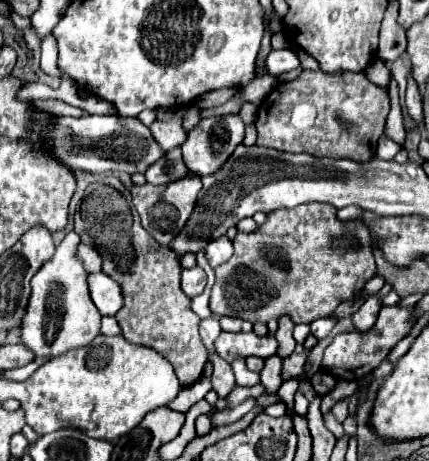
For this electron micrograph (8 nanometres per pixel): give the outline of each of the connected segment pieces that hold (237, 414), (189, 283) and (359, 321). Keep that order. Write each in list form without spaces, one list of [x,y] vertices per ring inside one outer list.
[[[250,397],[250,399],[246,399],[244,403],[240,403],[240,405],[234,405],[234,407],[228,407],[228,409],[224,409],[224,411],[216,411],[214,415],[212,415],[212,425],[214,427],[220,427],[220,425],[230,425],[230,423],[234,423],[234,421],[238,421],[238,419],[242,419],[252,407],[256,405],[256,399],[254,397]]]
[[[192,267],[192,269],[182,269],[182,275],[180,275],[180,281],[182,281],[182,291],[188,295],[188,297],[194,297],[194,295],[200,295],[206,287],[206,273],[202,267]]]
[[[368,297],[368,299],[364,301],[364,305],[352,315],[354,327],[356,327],[358,331],[368,331],[368,329],[376,323],[380,307],[382,307],[382,299],[378,299],[378,297]]]

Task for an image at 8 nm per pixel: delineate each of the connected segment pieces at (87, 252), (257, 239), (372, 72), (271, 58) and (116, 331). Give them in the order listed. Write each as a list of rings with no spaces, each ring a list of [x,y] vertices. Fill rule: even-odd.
[[[80,243],[80,245],[78,245],[78,257],[84,261],[84,267],[86,267],[90,273],[102,271],[102,255],[100,255],[94,247],[88,247],[88,245]]]
[[[306,203],[288,211],[272,211],[268,221],[254,233],[238,233],[234,239],[234,255],[224,265],[216,267],[216,283],[210,295],[210,311],[214,315],[240,317],[246,321],[262,321],[280,319],[288,315],[294,323],[312,323],[314,319],[328,317],[342,301],[358,295],[364,285],[374,277],[376,263],[372,255],[370,235],[362,227],[360,221],[344,223],[336,219],[336,209],[328,203]],[[344,233],[356,235],[360,247],[354,249],[354,239],[348,239],[348,245],[340,249],[332,249],[332,239],[344,239]]]
[[[374,59],[366,69],[364,69],[364,75],[372,81],[372,83],[376,83],[376,85],[382,85],[382,87],[386,87],[388,89],[388,85],[390,85],[390,69],[384,65],[384,61],[380,61],[380,59]]]
[[[278,49],[278,51],[272,51],[266,59],[266,65],[268,65],[268,71],[272,75],[280,75],[284,71],[290,71],[290,69],[296,69],[300,65],[298,57],[294,51],[290,49]]]
[[[102,317],[102,325],[100,325],[100,333],[102,335],[120,335],[120,327],[118,321],[114,317]]]

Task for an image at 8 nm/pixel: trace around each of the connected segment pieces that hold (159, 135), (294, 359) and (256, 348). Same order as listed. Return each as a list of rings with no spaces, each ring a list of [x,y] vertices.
[[[172,115],[170,119],[164,121],[154,121],[150,125],[150,131],[154,135],[154,139],[158,141],[158,145],[166,151],[170,151],[172,147],[180,147],[184,143],[184,139],[188,137],[186,129],[182,127],[182,117],[180,115]]]
[[[304,349],[302,353],[292,353],[284,359],[282,363],[282,381],[288,381],[288,379],[298,379],[302,381],[304,377],[304,363],[306,363],[306,357],[308,357],[308,349]]]
[[[220,333],[218,339],[214,341],[216,353],[232,363],[238,357],[250,357],[250,355],[258,355],[258,357],[270,357],[276,353],[278,343],[272,335],[256,335],[256,333]]]

